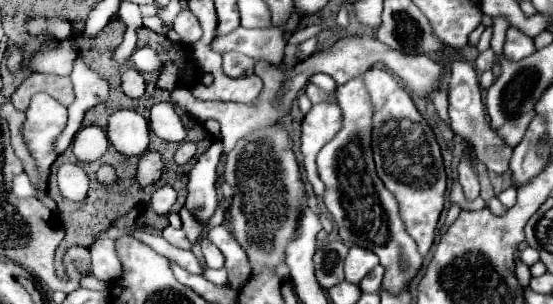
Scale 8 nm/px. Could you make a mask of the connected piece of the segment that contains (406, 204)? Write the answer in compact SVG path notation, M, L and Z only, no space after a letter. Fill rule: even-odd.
M370 69L364 73L364 79L374 103L372 143L378 177L396 195L406 231L418 243L420 255L426 257L434 243L434 231L446 197L446 171L440 145L432 127L418 113L412 97L398 87L398 81L388 71Z

